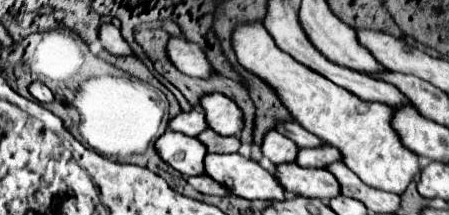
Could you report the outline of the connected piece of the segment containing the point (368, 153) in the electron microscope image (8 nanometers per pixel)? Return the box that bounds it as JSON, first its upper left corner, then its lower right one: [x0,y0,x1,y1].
[232,21,420,195]

